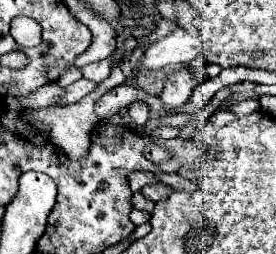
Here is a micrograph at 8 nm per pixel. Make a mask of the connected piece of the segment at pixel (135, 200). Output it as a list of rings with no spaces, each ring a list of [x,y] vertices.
[[[135,192],[132,195],[132,206],[137,210],[145,210],[152,214],[153,209],[155,207],[155,203],[145,198],[141,192]]]

